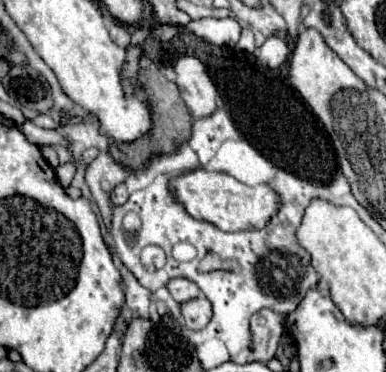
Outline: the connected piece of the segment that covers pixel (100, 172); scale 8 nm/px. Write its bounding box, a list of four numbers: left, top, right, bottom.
[86,153,130,225]

